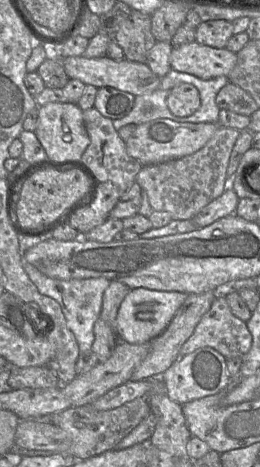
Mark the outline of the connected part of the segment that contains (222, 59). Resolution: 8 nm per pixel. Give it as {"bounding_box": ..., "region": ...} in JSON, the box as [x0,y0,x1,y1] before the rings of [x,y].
{"bounding_box":[170,42,237,80],"region":[[[192,42],[173,48],[170,56],[172,70],[209,80],[228,77],[237,61],[237,55],[226,48],[217,49]]]}

